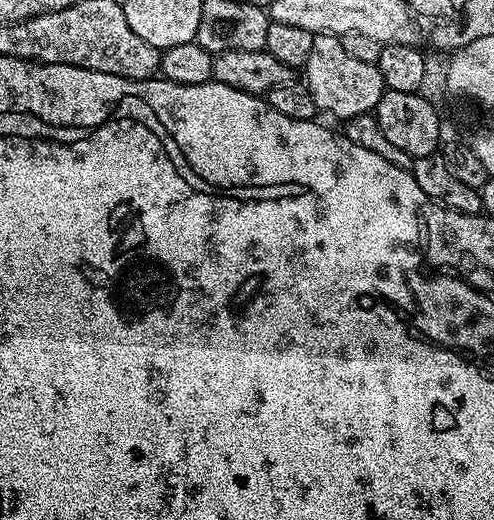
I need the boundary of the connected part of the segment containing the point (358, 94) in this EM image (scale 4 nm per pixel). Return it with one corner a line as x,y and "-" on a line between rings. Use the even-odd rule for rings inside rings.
315,35
305,75
305,87
311,93
316,109
320,113
328,112
329,115
336,116
339,122
345,122
357,114
374,113
377,102
385,91
379,65
353,58
353,54
345,50
342,39
338,36

